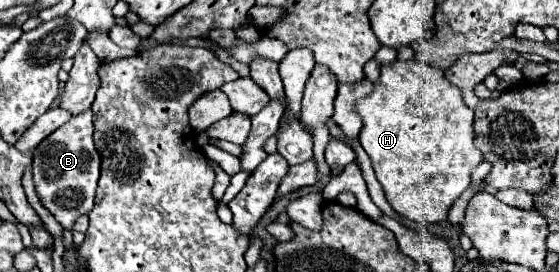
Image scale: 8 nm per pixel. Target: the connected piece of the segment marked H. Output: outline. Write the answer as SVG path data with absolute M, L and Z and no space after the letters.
M398 60L392 66L380 68L380 82L374 92L356 104L364 120L360 144L372 160L378 182L384 188L390 206L404 218L414 222L442 222L448 218L450 206L470 186L472 170L484 162L484 156L474 146L474 112L464 104L458 86L444 78L440 68L420 60Z

